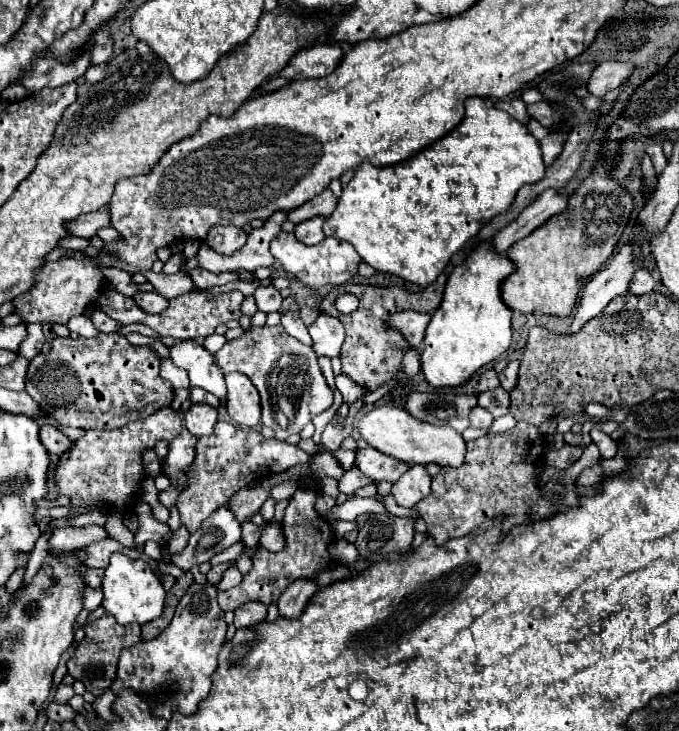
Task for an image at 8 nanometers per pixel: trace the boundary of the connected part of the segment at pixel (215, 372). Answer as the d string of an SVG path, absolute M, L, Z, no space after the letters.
M197 341L177 343L175 363L181 369L187 369L189 379L191 379L191 387L201 387L219 399L223 399L227 395L223 373L213 363L213 355L207 353L201 343L197 343Z

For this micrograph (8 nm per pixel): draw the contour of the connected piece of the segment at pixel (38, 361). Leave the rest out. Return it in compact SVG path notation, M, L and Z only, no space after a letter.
M99 333L93 339L85 337L55 337L51 343L49 355L37 355L27 371L25 391L39 403L39 407L51 415L63 427L81 427L81 429L117 429L129 421L143 419L157 409L171 405L173 387L169 381L159 375L157 355L147 347L133 347L119 333Z

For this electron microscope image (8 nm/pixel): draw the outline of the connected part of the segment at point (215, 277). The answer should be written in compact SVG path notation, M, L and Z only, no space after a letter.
M201 267L193 269L193 291L207 291L211 287L221 287L221 285L227 285L231 281L237 281L239 275L237 273L209 273Z

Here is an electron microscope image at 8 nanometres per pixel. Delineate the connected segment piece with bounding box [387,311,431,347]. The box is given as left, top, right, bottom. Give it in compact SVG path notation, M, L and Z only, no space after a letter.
M401 311L397 315L393 315L387 323L395 329L399 329L405 339L409 339L409 343L413 347L419 347L423 337L425 337L425 329L427 323L431 321L431 315L427 313L417 313L417 311Z

